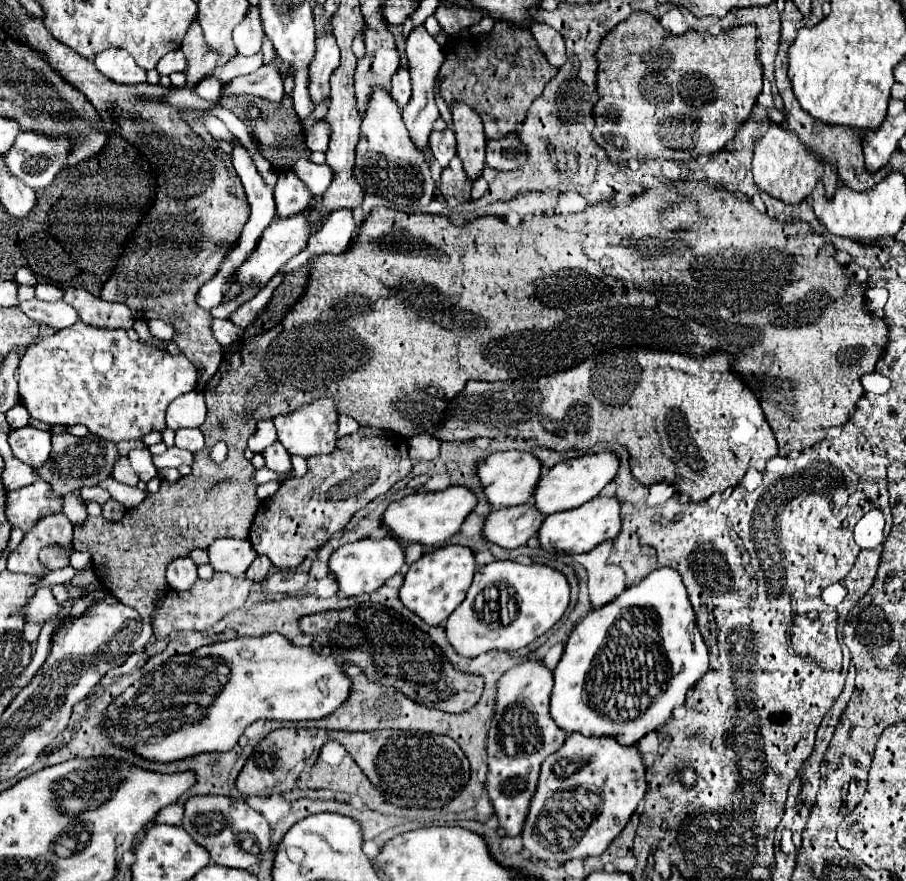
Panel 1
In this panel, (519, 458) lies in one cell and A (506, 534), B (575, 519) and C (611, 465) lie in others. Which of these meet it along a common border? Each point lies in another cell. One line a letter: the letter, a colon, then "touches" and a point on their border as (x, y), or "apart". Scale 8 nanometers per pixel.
A: touches (511, 506)
B: apart
C: touches (536, 485)

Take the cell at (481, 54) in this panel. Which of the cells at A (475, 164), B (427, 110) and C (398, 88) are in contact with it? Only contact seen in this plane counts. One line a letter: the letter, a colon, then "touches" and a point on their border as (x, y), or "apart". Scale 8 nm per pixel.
A: touches (475, 115)
B: touches (442, 61)
C: apart

